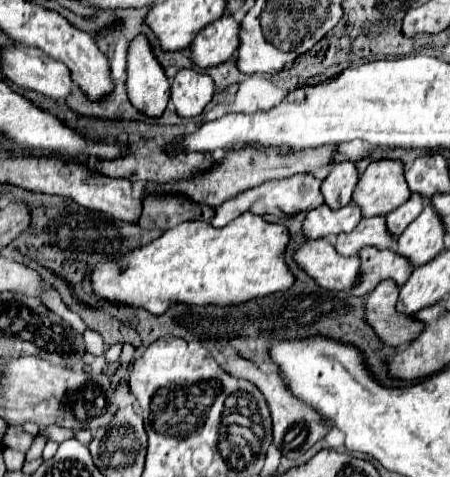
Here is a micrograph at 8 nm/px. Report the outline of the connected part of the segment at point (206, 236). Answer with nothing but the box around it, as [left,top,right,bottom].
[86,212,294,316]

